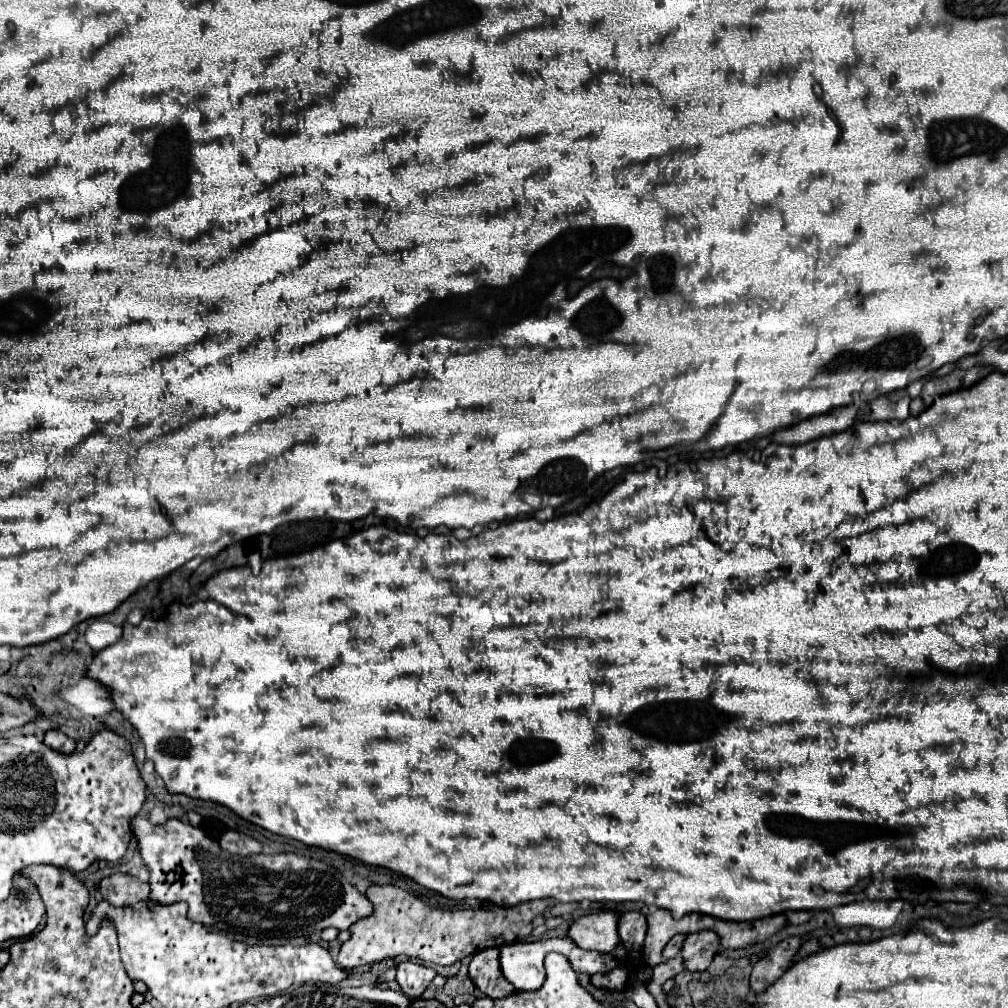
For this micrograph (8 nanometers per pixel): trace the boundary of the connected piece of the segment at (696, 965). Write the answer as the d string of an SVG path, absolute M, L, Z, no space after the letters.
M702 930L702 932L690 934L682 948L686 970L690 972L706 970L718 950L720 950L720 936L716 932Z

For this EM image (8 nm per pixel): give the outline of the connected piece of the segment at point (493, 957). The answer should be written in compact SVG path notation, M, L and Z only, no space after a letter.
M486 948L484 952L476 952L470 962L470 978L472 982L492 1000L506 998L514 992L512 984L500 972L500 956L498 948Z

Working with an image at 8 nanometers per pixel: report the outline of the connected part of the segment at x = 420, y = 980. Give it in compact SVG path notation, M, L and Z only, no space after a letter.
M402 962L398 964L398 984L404 990L404 994L408 998L418 998L426 986L436 978L436 970L428 968L424 964L416 964L416 962Z

